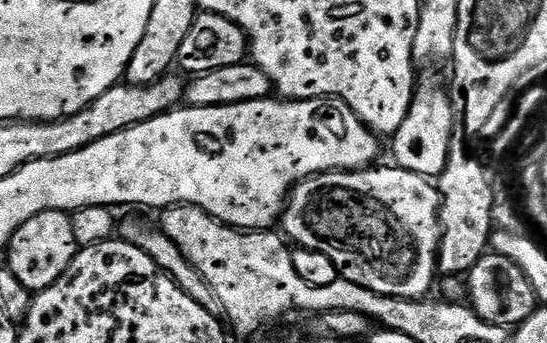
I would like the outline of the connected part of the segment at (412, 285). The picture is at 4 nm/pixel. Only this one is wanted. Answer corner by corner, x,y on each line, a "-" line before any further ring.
373,165
358,171
323,171
321,175
312,175
308,179
302,180
301,183
297,183
292,188
291,195
288,196
288,203
284,206
282,231
297,248
304,248
306,250
313,250
314,253
325,254
337,267
339,278
341,279
354,281
354,285
362,285
362,289
370,289
374,293
382,293
390,297
423,299
431,292
428,290
431,289
432,282
438,279
436,259
439,257
441,236
440,193
437,184
432,184
435,182
427,175
410,173
406,169
395,165
389,165
389,167
380,166

